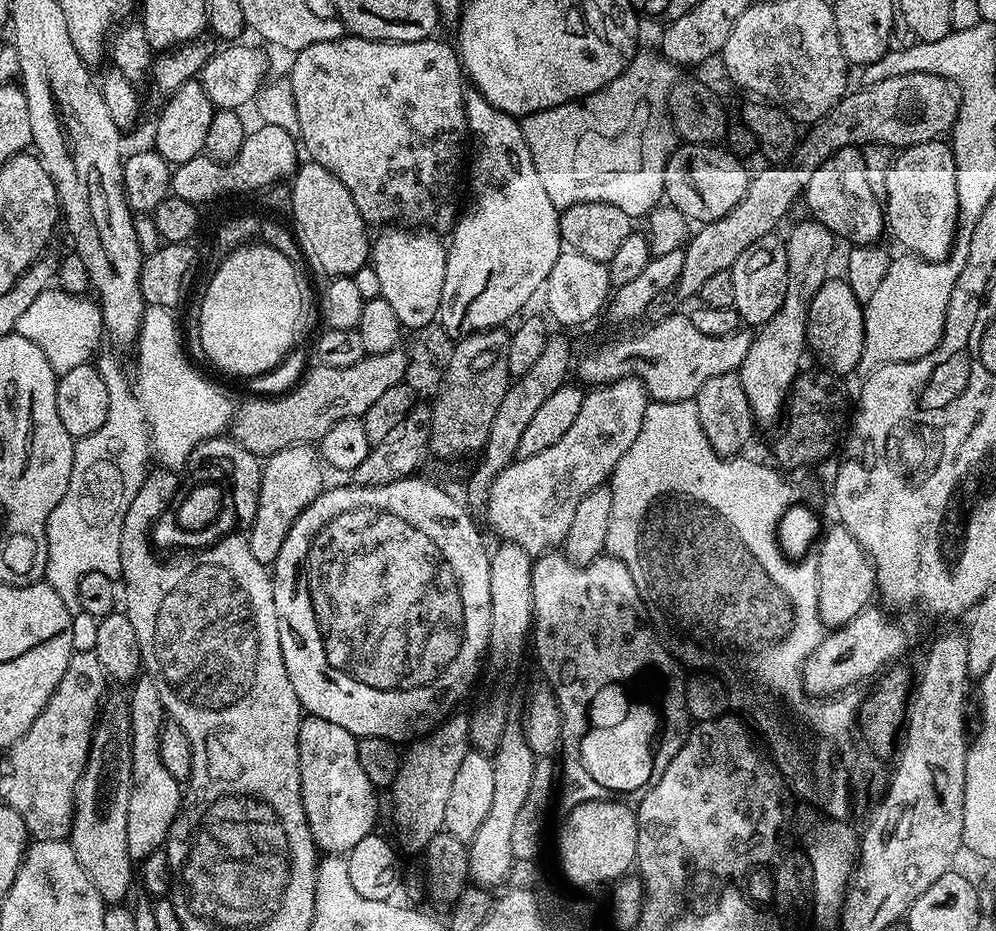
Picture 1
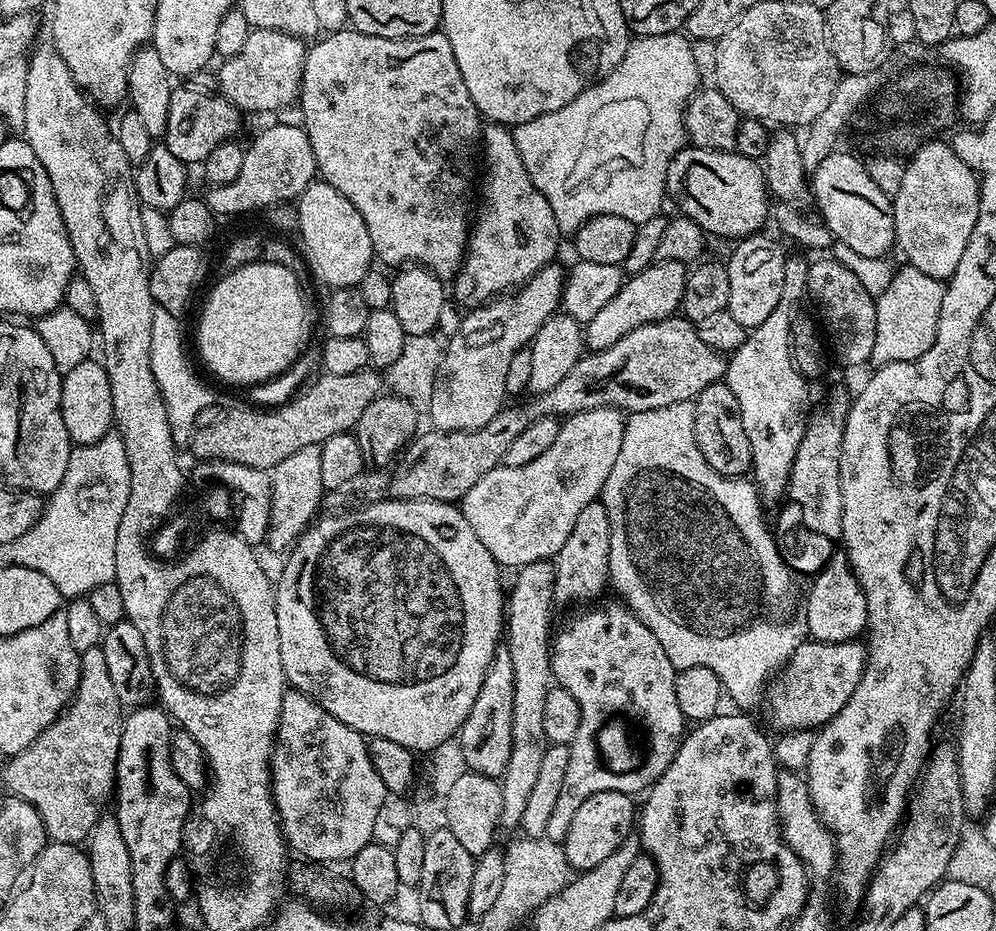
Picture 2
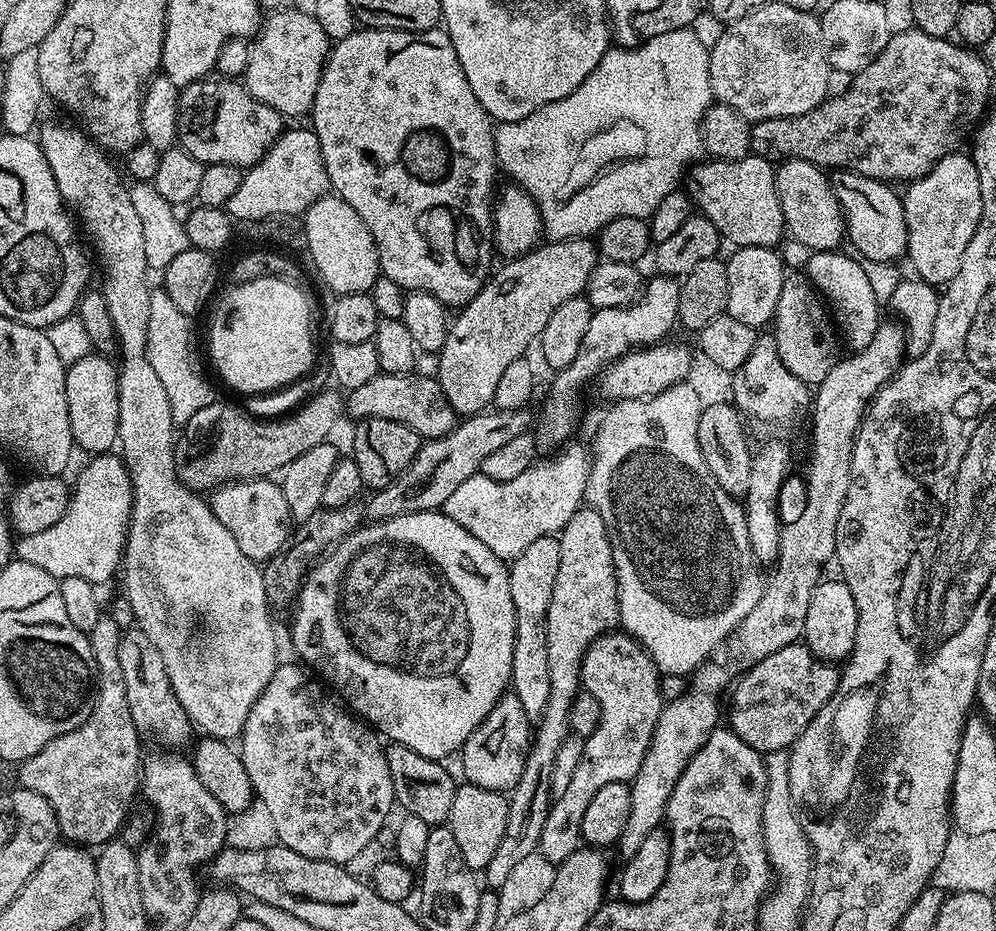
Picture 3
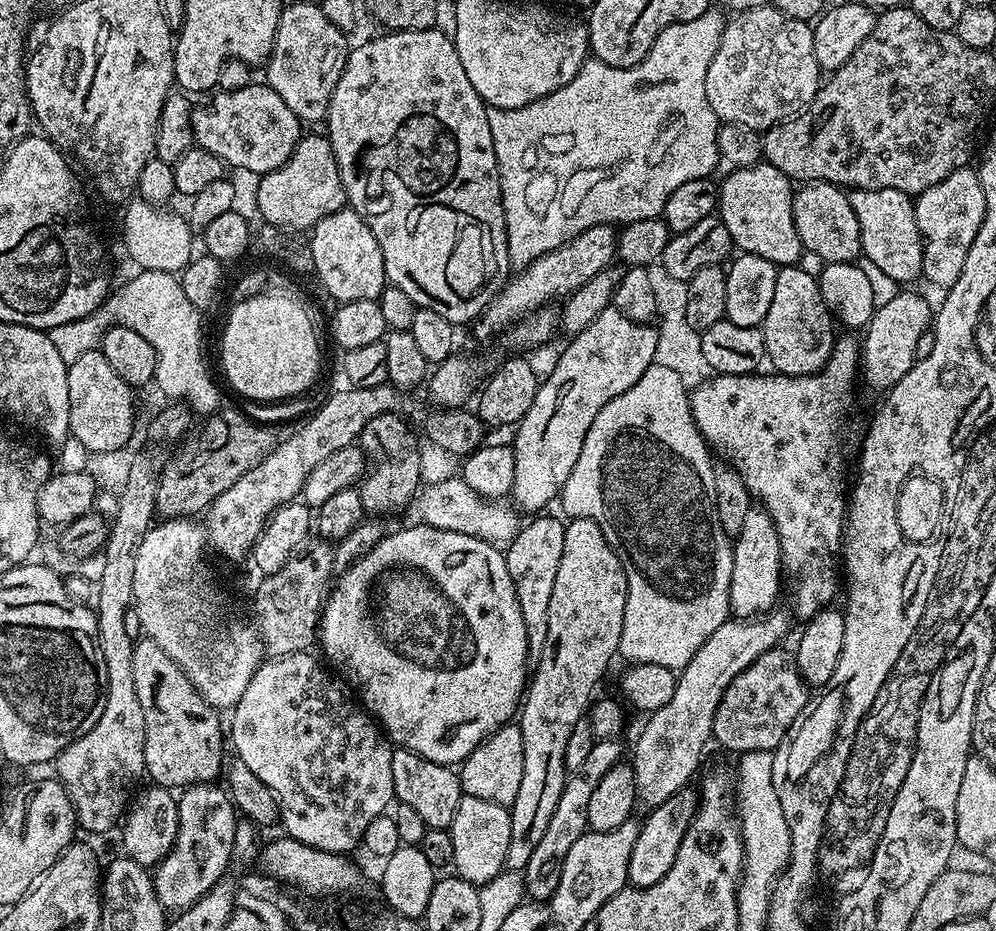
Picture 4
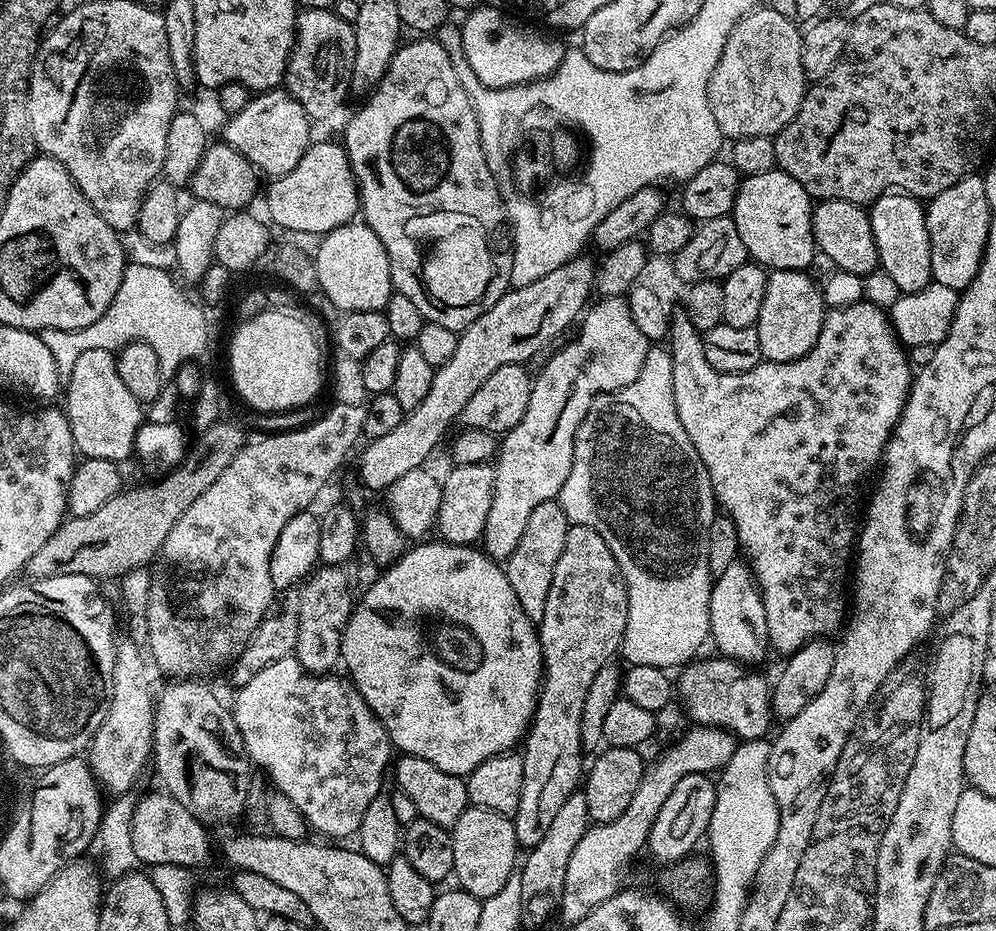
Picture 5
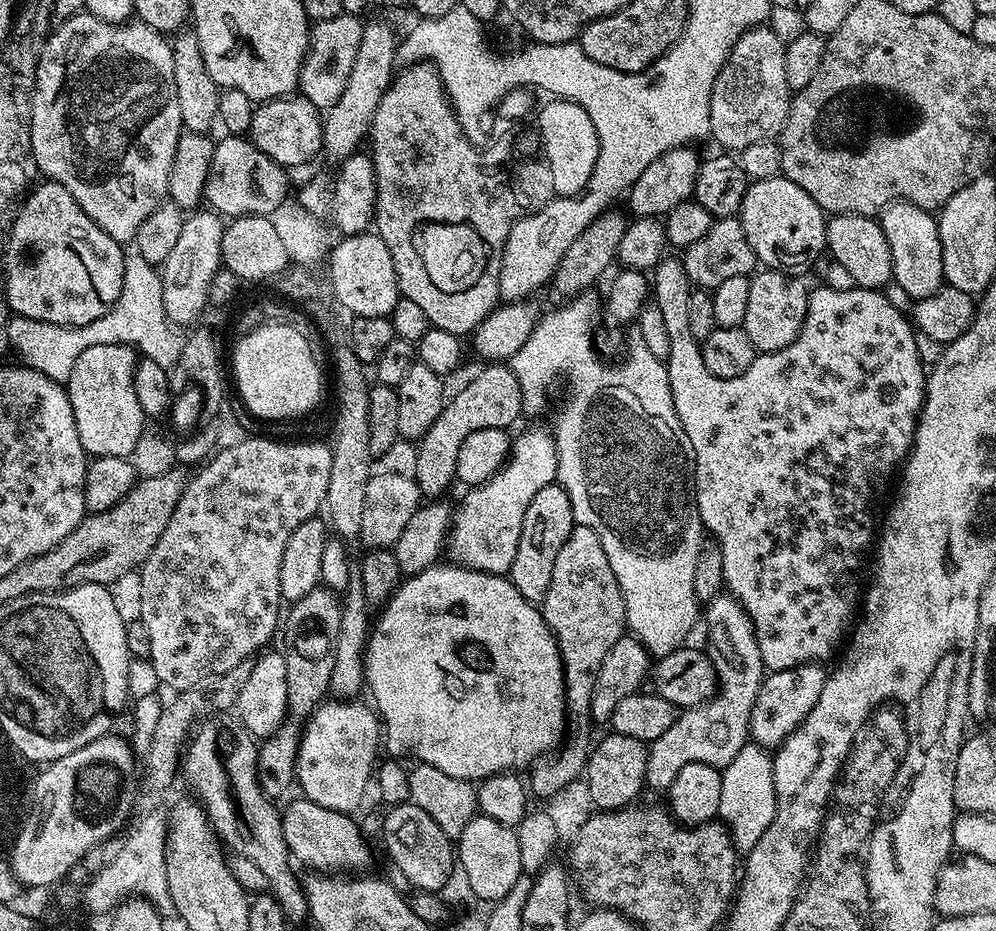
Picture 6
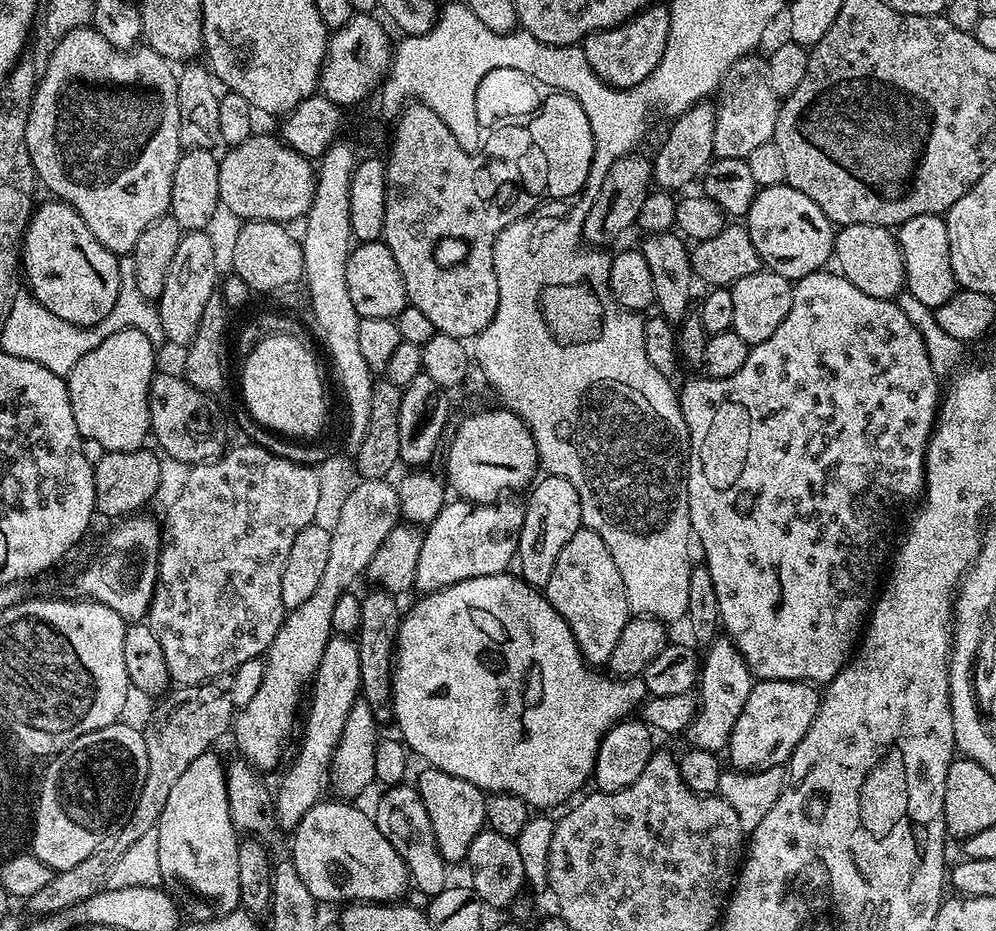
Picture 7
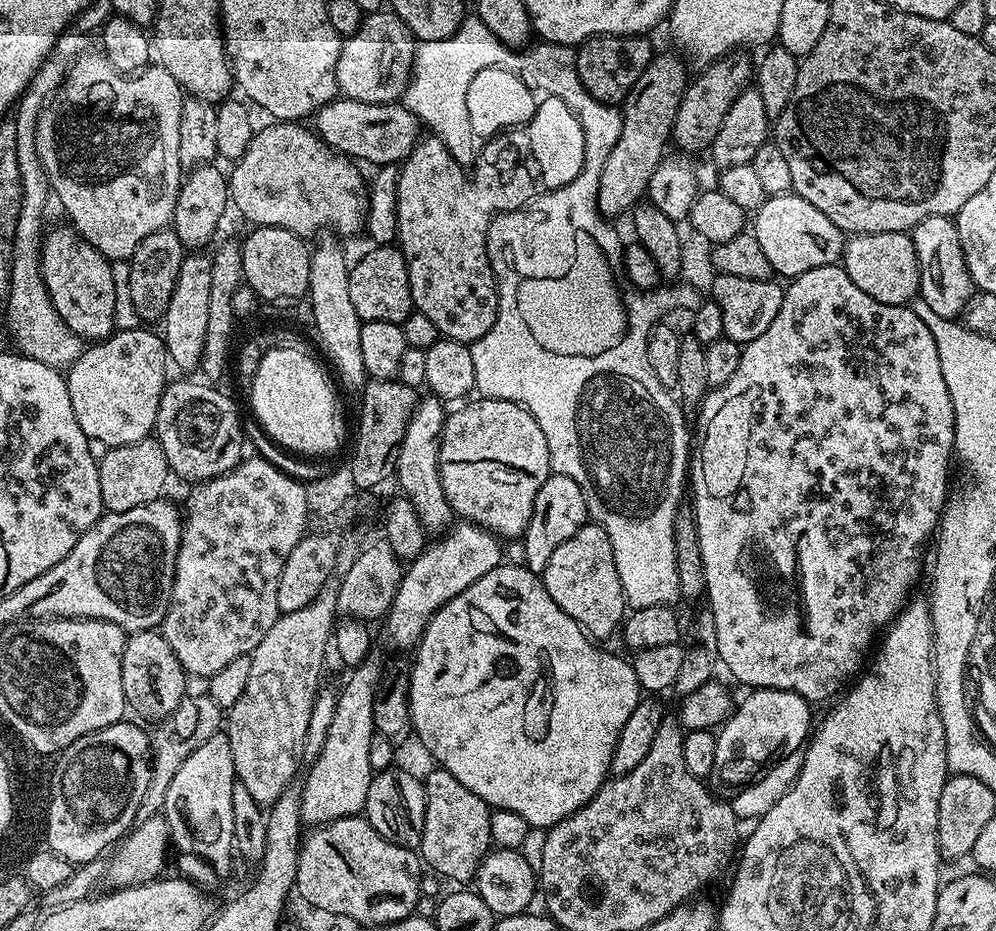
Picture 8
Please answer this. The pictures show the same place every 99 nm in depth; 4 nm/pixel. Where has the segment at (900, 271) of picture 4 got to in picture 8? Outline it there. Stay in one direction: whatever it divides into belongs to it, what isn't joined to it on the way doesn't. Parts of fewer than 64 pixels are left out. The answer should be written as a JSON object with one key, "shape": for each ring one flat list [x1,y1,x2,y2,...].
{"shape":[[935,216,918,222,911,233,914,250,918,256,920,267,919,299,947,320,956,320,963,313,966,302,974,295,970,272,966,270,966,262,962,254,962,246,958,242,958,230,955,223,947,216]]}

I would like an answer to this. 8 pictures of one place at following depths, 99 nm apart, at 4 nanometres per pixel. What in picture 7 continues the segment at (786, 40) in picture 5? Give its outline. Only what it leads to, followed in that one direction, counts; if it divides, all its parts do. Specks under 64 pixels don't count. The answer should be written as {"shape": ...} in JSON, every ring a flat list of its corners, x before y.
{"shape":[[749,54,735,60,718,89,720,104,715,105,716,121,712,151,715,159,747,160,750,150,755,150,757,146,762,146,762,142,772,139,776,119,780,113,780,104,774,90,770,90,768,65,758,57,759,55]]}

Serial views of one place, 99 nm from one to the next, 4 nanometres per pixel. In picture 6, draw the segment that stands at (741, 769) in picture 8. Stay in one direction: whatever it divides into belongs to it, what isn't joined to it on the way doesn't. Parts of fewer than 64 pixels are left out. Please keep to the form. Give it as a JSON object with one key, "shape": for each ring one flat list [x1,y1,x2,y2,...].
{"shape":[[813,662,765,675,750,714,750,736,755,743,775,750,808,717,818,702,818,694,822,694,822,686,828,681,828,672,820,668,823,667]]}

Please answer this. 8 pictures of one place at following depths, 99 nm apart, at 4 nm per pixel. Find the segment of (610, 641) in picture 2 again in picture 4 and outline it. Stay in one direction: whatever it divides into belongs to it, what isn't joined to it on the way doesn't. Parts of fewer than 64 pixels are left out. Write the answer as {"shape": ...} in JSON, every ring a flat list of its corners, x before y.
{"shape":[[619,739,596,740,586,762,582,762,582,766,578,766,578,770,565,780,562,798,558,798,558,806,554,806,554,815,550,817,550,826,546,826,546,834,542,834,538,847,534,849,534,855,522,870,523,885,533,901,547,902,558,890,558,882,562,878,562,862,566,854,570,854,574,842,578,842,578,838,582,838,582,834,589,831,590,794,594,794,594,786,602,782,602,776,621,763,620,743]]}

